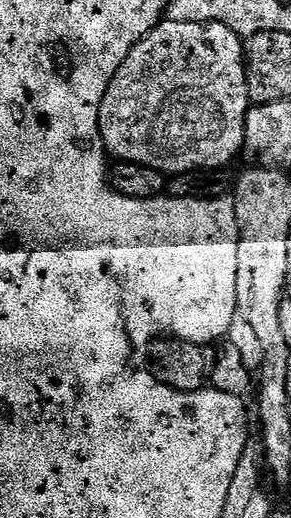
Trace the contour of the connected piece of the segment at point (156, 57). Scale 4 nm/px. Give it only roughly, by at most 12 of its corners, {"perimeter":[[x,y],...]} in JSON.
{"perimeter":[[160,21],[100,104],[110,151],[224,169],[250,106],[241,36]]}

